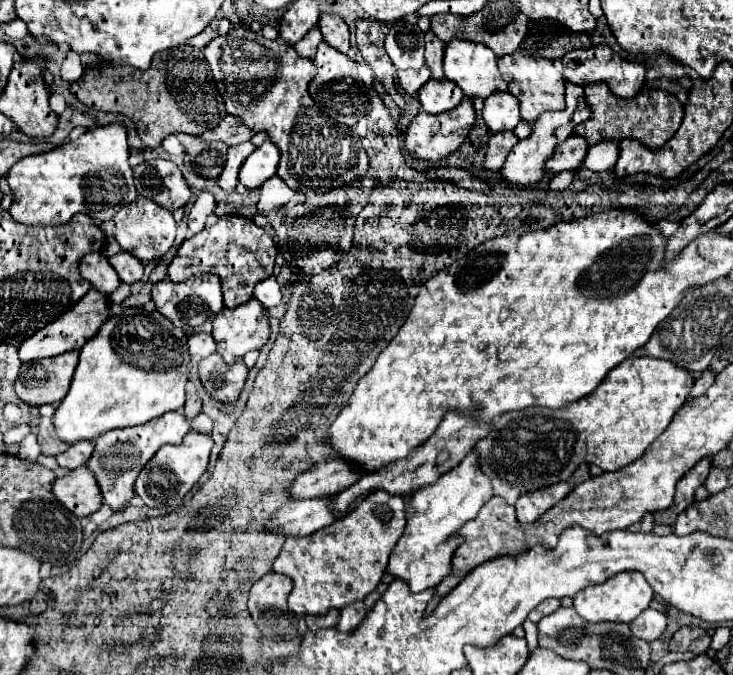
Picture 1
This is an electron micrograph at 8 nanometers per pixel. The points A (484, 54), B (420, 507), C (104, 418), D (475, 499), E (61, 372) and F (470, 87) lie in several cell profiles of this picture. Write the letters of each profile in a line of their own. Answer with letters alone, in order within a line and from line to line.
A F
B D
C
E

